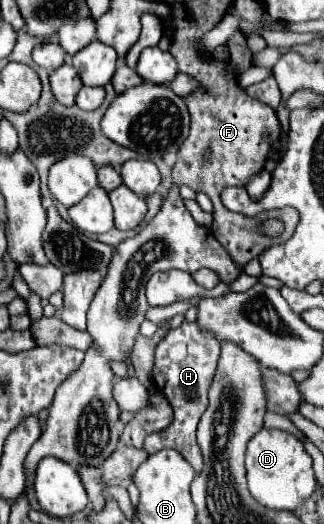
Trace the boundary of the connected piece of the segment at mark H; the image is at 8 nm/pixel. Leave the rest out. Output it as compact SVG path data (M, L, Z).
M183 322L179 328L171 330L155 348L155 364L153 364L153 382L155 386L163 392L163 396L169 400L173 412L175 412L175 420L171 422L171 426L167 426L161 432L149 434L145 438L143 448L149 454L155 454L163 448L173 448L177 452L181 452L185 456L185 460L193 466L193 470L199 474L203 468L203 456L195 438L195 430L199 424L199 418L203 416L203 412L207 410L207 390L213 382L215 370L217 370L217 362L219 362L219 342L215 340L215 336L205 334L199 330L197 322Z

